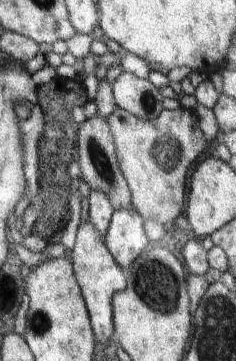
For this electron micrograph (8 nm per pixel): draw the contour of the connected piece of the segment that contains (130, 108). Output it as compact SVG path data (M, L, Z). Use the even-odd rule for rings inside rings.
M122 72L112 82L114 106L142 120L154 120L164 108L162 98L166 92L154 88L148 80L138 80L136 76Z

